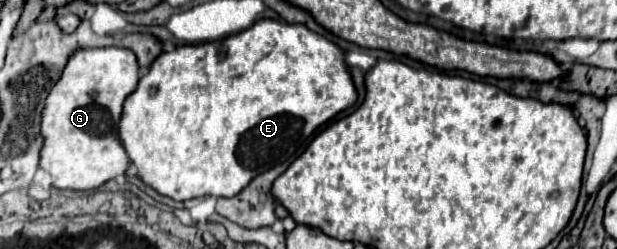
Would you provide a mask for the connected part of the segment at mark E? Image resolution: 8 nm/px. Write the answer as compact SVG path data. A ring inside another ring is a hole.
M260 19L246 31L224 37L220 41L198 43L198 45L180 45L174 51L162 53L150 65L148 75L144 75L140 79L138 89L126 99L118 129L120 129L122 145L128 151L130 161L138 167L138 177L146 185L156 189L160 195L172 197L174 201L186 201L186 199L194 199L194 197L202 197L202 195L230 197L230 195L238 195L238 191L242 191L242 187L246 187L246 183L250 183L250 179L254 179L254 175L260 175L262 171L268 171L270 167L276 167L284 161L290 161L290 159L302 155L302 151L306 151L306 147L310 145L316 129L322 127L324 123L328 123L330 119L334 119L340 111L352 107L356 103L356 99L358 99L358 91L354 87L348 65L344 61L344 51L334 41L328 41L326 37L306 29L304 25L284 23L284 21L276 21L276 19Z

